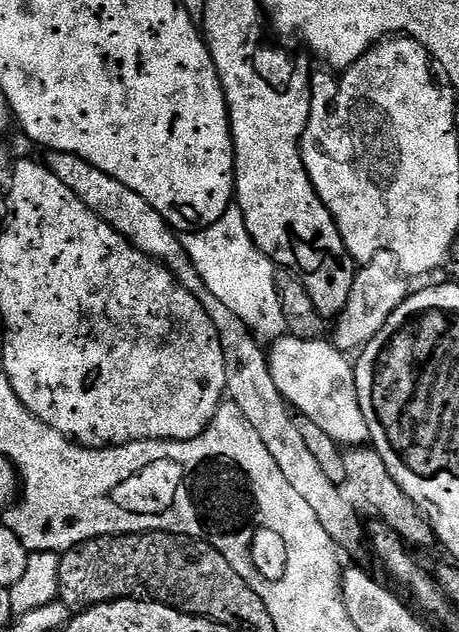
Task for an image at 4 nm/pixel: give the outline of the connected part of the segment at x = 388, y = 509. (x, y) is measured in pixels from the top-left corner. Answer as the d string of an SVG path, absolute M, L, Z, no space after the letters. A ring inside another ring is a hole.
M371 446L349 447L344 453L344 461L348 484L360 491L361 498L368 503L369 510L373 512L371 515L375 519L390 526L390 530L397 532L403 538L404 543L413 549L428 548L431 544L437 543L436 531L432 529L428 519L406 494L406 490L402 490L402 486L394 482L390 470L386 470L386 462L382 462L375 448Z

